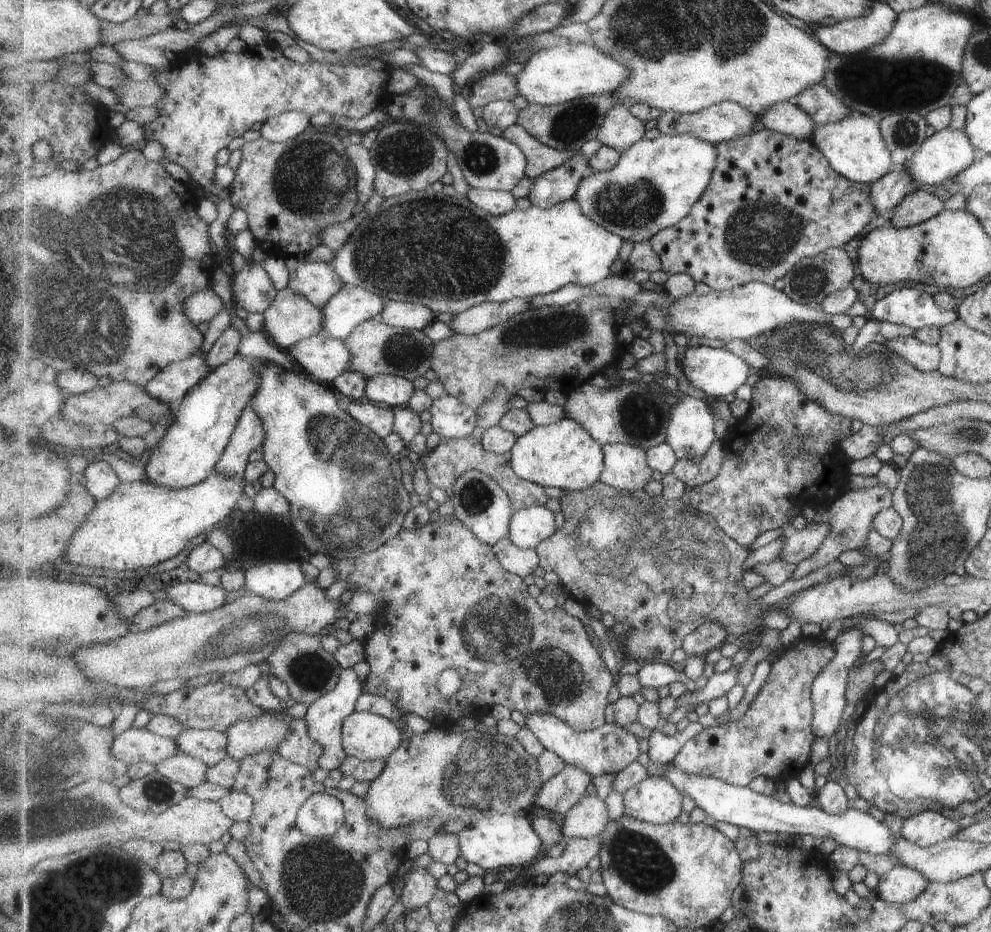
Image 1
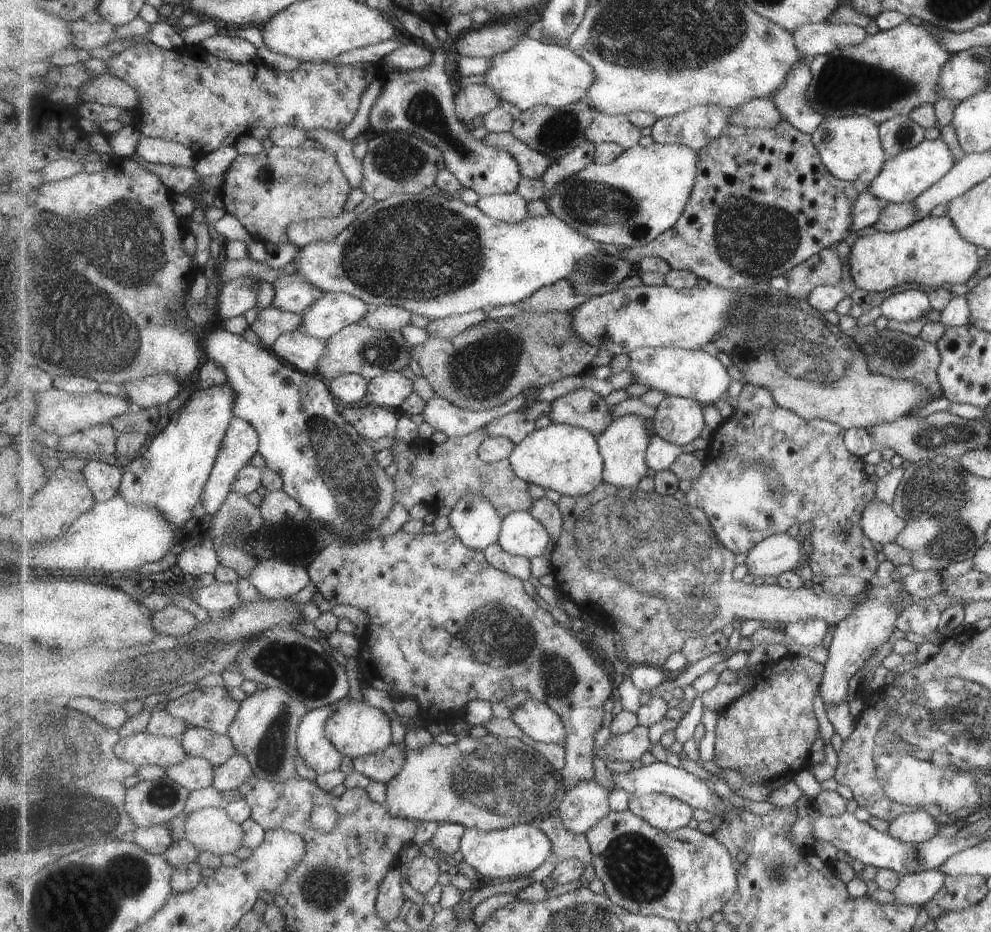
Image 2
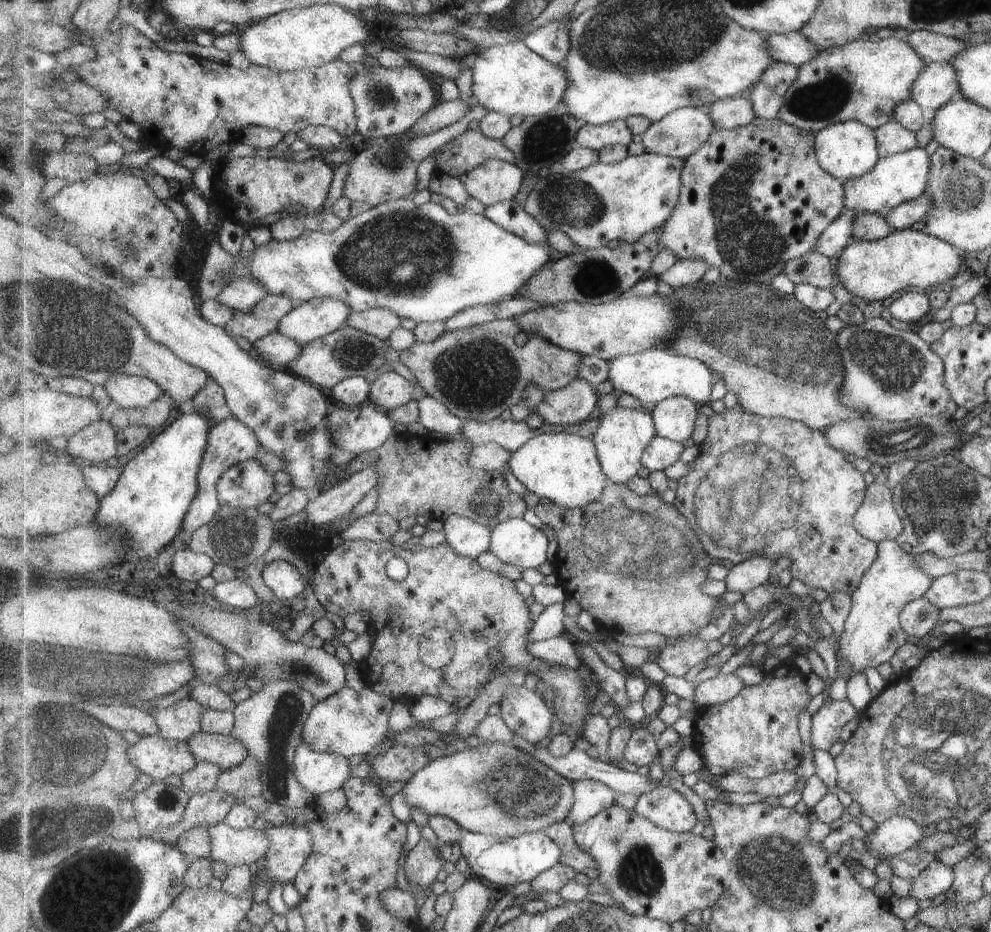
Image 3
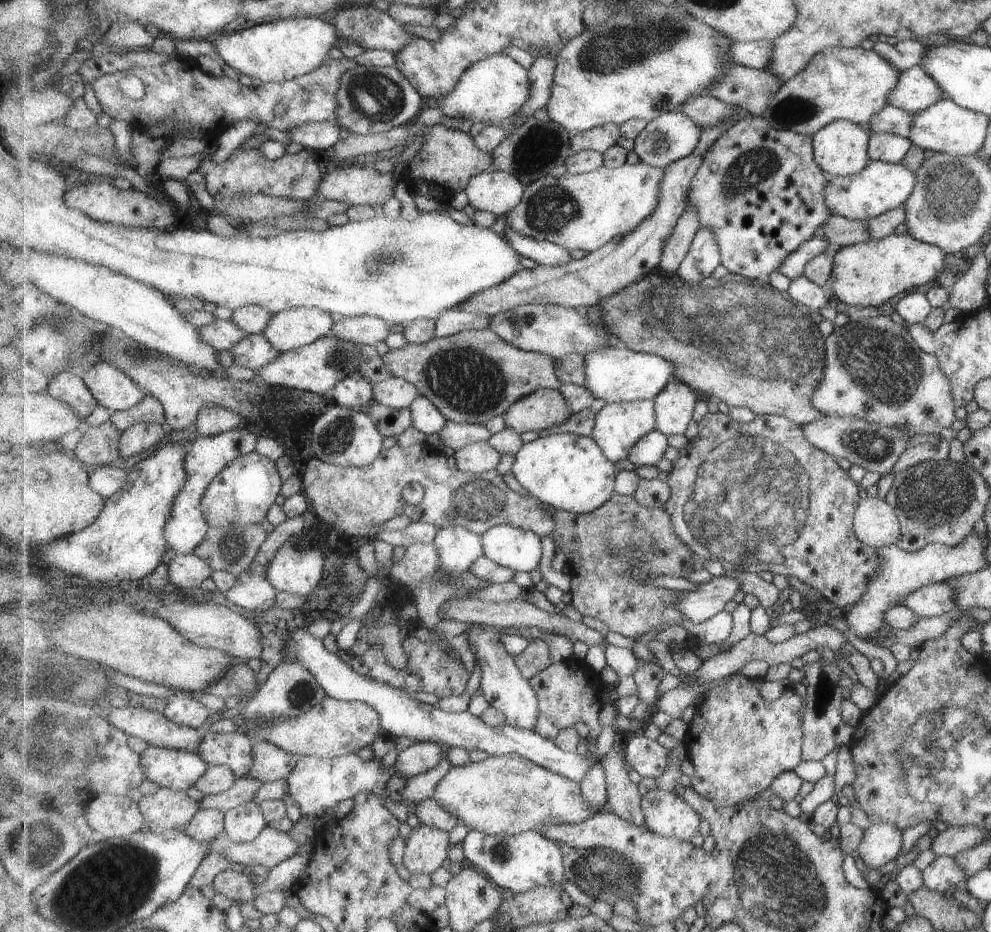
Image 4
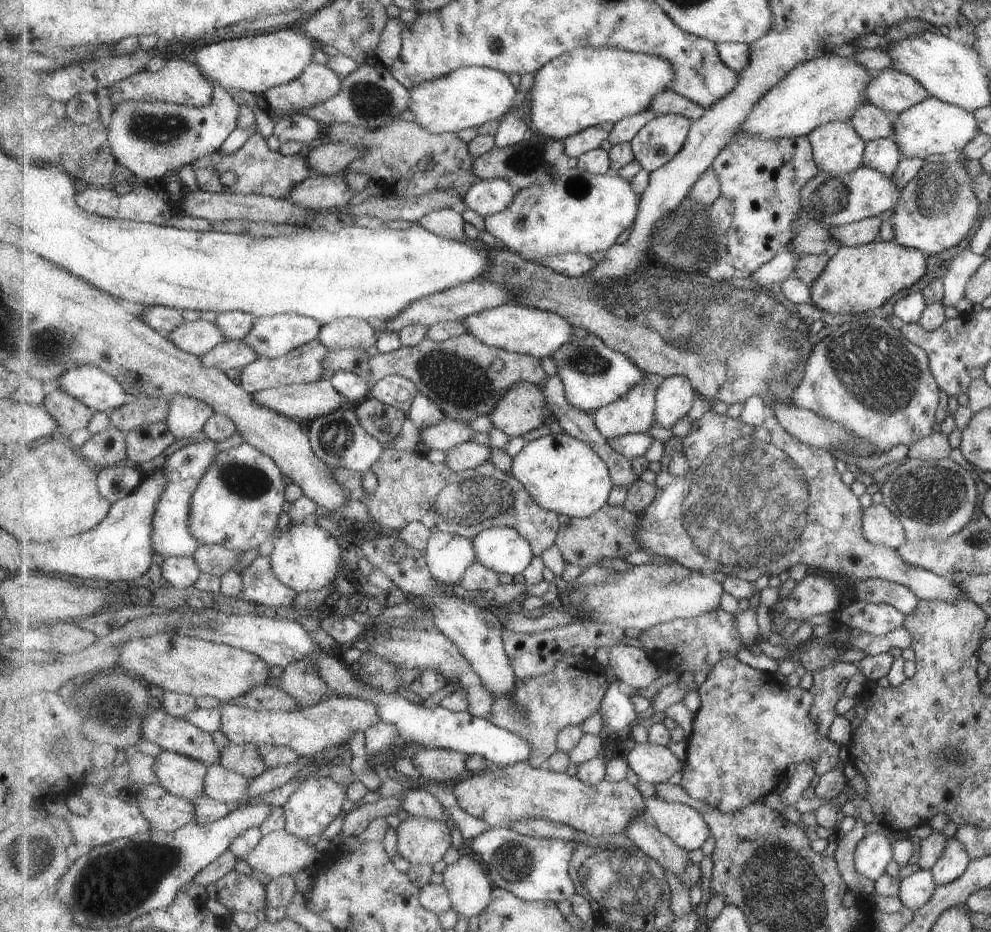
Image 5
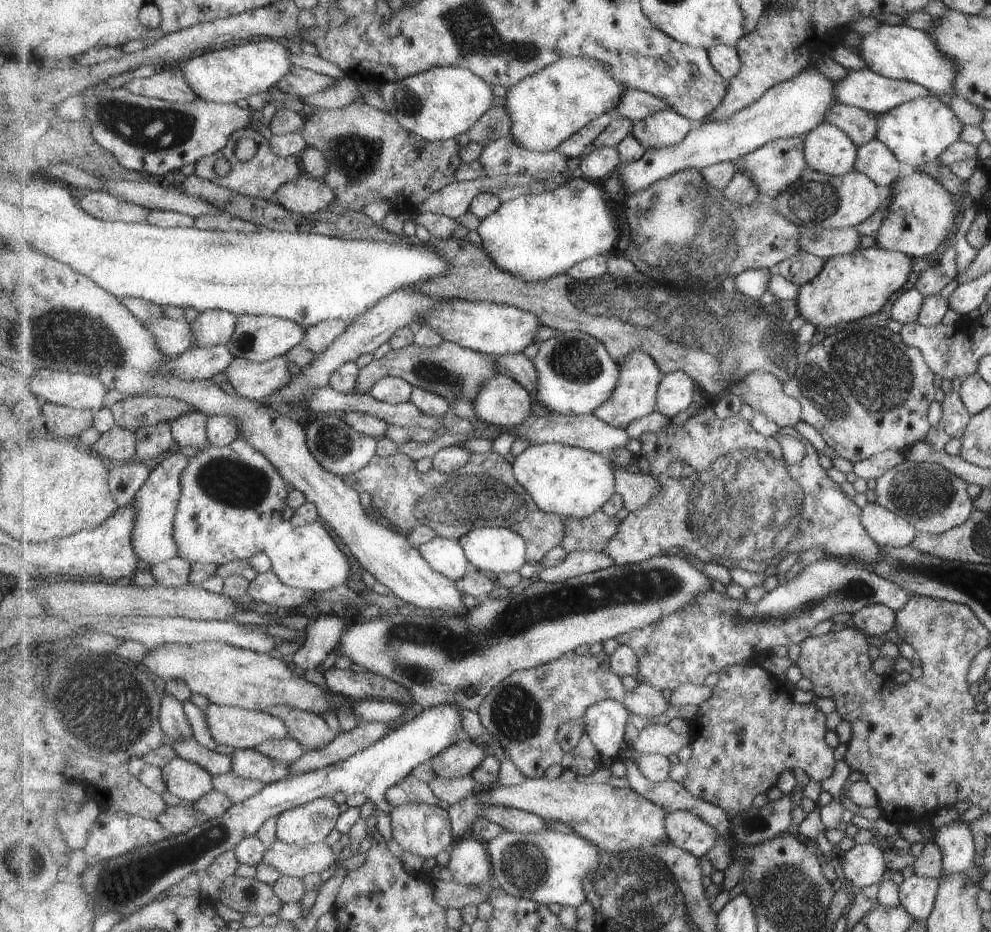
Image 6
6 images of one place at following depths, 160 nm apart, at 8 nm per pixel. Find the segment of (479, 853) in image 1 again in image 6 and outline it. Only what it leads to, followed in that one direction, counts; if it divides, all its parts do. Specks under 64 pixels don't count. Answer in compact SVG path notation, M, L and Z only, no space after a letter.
M545 829L536 833L512 833L505 832L497 838L485 843L492 860L493 878L496 884L503 887L507 894L514 897L528 898L544 905L554 905L558 903L564 907L581 906L587 901L587 894L583 888L583 878L591 871L598 871L601 866L600 852L591 848L585 837L579 833L559 832Z

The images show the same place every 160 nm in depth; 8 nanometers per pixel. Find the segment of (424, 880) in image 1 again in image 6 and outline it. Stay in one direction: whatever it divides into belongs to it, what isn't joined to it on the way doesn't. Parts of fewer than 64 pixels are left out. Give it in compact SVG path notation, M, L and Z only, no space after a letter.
M406 804L394 807L390 812L394 840L407 852L417 854L423 859L437 856L447 846L454 845L456 839L451 836L451 818L449 812L437 805Z

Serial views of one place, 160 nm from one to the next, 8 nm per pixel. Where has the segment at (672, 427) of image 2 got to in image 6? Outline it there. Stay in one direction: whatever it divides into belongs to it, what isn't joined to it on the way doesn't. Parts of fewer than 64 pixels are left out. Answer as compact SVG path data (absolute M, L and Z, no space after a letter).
M687 371L666 373L658 388L656 411L672 419L693 404L693 394L697 389L697 382Z

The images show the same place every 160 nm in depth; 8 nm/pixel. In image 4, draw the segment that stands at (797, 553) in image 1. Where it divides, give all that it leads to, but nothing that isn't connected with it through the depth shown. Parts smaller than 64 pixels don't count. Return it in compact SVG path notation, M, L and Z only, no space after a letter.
M721 576L701 583L695 590L679 591L682 597L674 604L687 619L694 624L709 620L719 614L733 600L742 583L738 580Z

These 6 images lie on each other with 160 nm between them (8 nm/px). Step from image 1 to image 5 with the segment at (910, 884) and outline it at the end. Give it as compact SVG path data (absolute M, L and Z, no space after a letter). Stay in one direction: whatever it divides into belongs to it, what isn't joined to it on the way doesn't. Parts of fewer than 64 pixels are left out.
M949 837L944 842L937 862L930 868L936 886L949 884L961 877L970 859L966 853L966 846L957 837Z

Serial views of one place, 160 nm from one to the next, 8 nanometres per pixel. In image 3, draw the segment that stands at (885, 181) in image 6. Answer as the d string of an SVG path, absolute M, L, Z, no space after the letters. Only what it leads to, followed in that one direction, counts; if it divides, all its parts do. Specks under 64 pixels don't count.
M889 120L873 131L879 158L902 153L918 146L916 133L903 128L898 122Z

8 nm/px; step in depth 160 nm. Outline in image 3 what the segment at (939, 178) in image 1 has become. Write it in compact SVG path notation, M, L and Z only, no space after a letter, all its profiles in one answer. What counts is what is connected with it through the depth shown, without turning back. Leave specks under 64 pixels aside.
M923 147L887 155L880 158L874 168L857 178L843 182L845 188L844 209L854 213L875 213L883 217L899 203L917 198L926 188L930 172L930 159Z

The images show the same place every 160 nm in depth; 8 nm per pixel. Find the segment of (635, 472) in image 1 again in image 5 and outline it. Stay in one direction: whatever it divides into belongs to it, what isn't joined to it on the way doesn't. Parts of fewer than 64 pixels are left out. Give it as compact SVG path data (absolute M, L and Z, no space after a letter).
M647 375L629 393L594 413L597 428L607 440L633 433L646 433L656 422L658 388Z

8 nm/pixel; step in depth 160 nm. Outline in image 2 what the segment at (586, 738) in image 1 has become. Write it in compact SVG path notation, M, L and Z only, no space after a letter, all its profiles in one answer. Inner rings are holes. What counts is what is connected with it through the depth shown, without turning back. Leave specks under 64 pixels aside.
M534 696L512 711L511 717L535 742L566 744L567 732L562 718L546 702L539 702ZM637 725L631 732L620 736L610 736L606 744L595 755L602 759L637 762L641 760L651 748L649 728L645 725Z

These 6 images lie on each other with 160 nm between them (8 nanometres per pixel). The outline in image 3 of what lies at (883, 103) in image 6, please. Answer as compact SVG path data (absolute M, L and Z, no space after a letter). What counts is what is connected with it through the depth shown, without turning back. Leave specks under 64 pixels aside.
M947 61L927 63L910 90L910 100L930 114L958 95L957 71Z

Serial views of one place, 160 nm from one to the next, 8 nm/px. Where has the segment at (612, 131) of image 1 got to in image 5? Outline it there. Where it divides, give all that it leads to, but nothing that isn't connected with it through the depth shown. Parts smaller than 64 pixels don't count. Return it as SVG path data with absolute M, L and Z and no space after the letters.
M606 122L571 135L564 140L566 142L564 152L569 157L579 158L590 150L605 146L613 128L615 128L614 123Z

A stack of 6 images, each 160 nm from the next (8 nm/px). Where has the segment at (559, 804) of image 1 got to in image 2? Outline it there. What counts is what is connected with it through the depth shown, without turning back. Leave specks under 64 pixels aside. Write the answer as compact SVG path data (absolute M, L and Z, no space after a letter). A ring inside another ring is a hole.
M449 527L445 532L437 533L435 530L429 534L419 533L417 536L411 533L399 531L395 534L377 538L363 537L358 544L355 541L343 541L341 539L333 542L331 546L327 546L321 554L316 556L315 562L309 566L311 572L312 583L315 585L320 594L331 604L351 605L352 607L360 608L362 611L368 612L371 617L369 631L361 638L359 652L357 653L358 662L360 663L361 674L367 685L377 689L385 690L396 702L405 697L415 699L418 705L419 712L427 712L429 707L433 708L433 712L459 712L463 710L466 704L474 700L483 699L489 702L504 701L507 702L515 690L523 689L529 691L531 696L539 699L539 702L546 702L559 716L562 718L566 726L566 765L562 768L564 779L568 789L571 790L582 780L593 780L596 775L595 766L593 766L593 746L595 746L595 734L604 726L605 700L613 694L613 680L605 672L605 669L599 667L599 663L591 655L591 651L585 644L585 639L582 635L572 629L563 628L561 624L555 622L553 614L549 609L543 609L525 590L523 579L503 572L495 568L487 559L486 554L482 550L473 550L469 548L454 531L453 527ZM427 628L442 628L445 629L451 636L449 646L444 654L427 654L421 646L421 638L423 632Z

